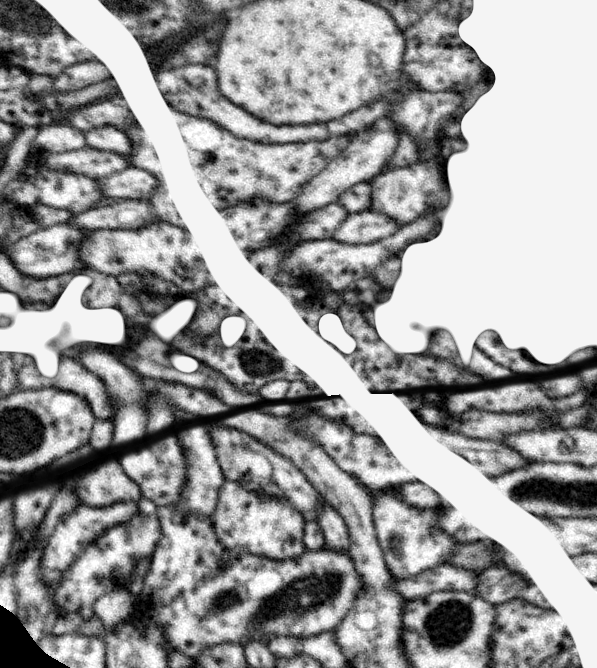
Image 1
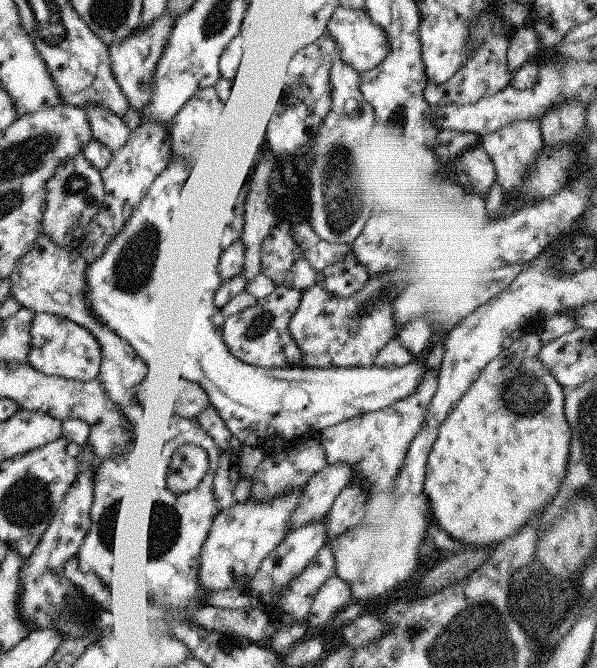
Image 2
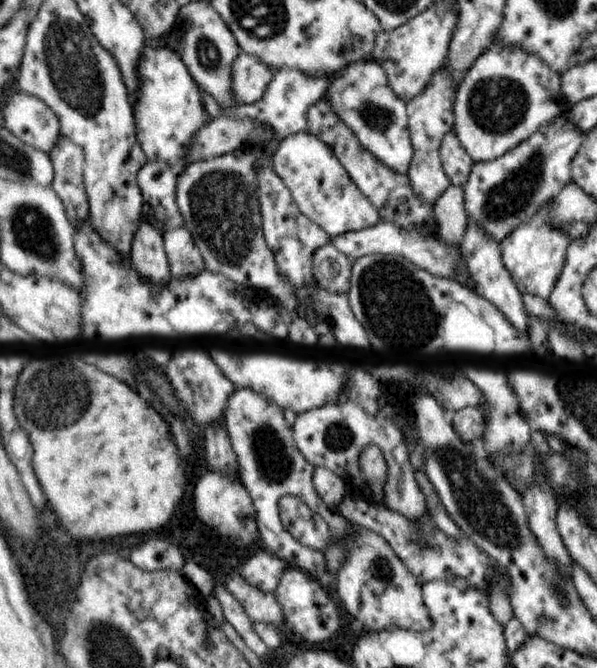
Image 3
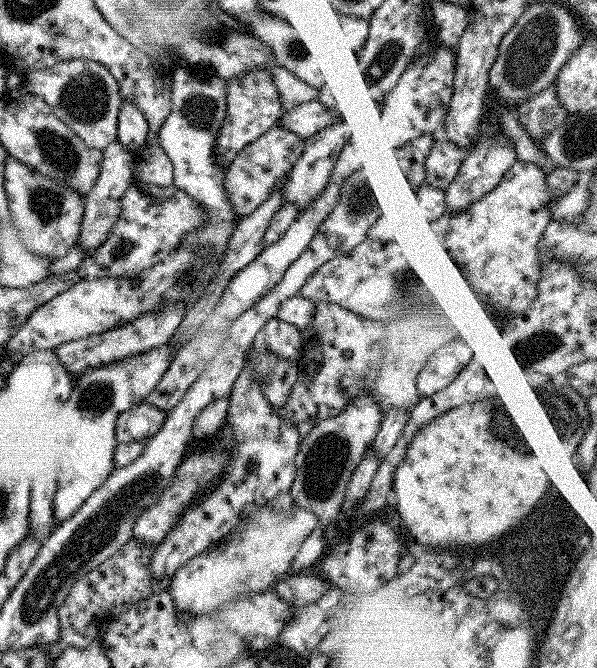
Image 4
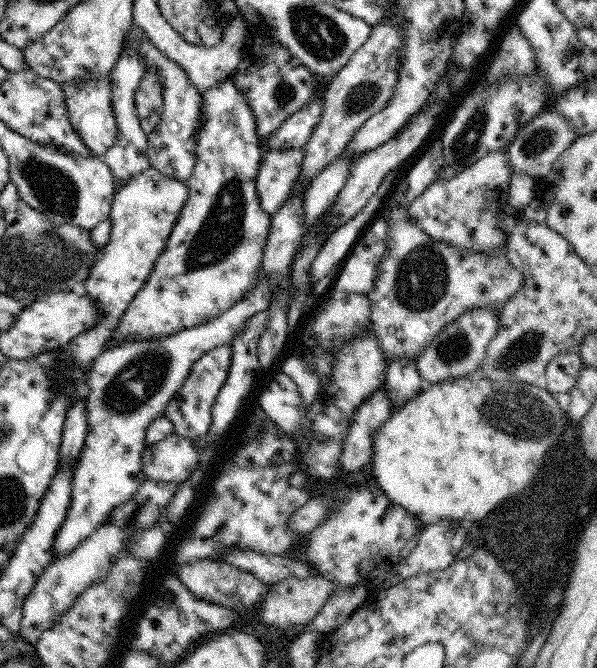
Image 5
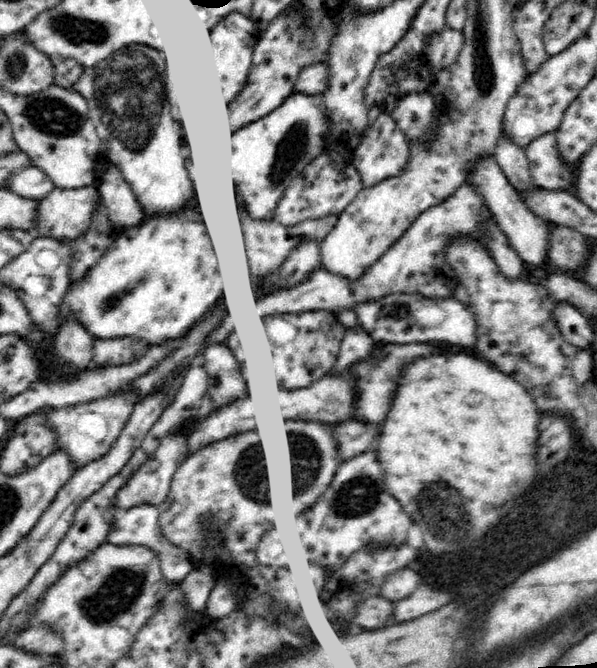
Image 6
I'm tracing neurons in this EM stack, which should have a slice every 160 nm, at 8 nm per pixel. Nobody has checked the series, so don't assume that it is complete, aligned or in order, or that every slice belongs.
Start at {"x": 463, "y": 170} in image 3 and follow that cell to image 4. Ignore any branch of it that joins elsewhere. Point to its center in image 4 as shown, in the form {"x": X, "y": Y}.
{"x": 132, "y": 129}

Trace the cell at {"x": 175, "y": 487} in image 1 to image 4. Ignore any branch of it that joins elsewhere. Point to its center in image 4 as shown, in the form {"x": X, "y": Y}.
{"x": 153, "y": 331}

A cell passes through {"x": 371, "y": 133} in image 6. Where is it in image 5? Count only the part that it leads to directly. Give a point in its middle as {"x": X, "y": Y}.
{"x": 172, "y": 460}

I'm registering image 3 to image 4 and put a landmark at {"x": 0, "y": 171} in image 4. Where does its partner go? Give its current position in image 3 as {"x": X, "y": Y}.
{"x": 585, "y": 182}

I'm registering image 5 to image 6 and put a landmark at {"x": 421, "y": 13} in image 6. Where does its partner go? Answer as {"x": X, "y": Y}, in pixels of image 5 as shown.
{"x": 35, "y": 536}

